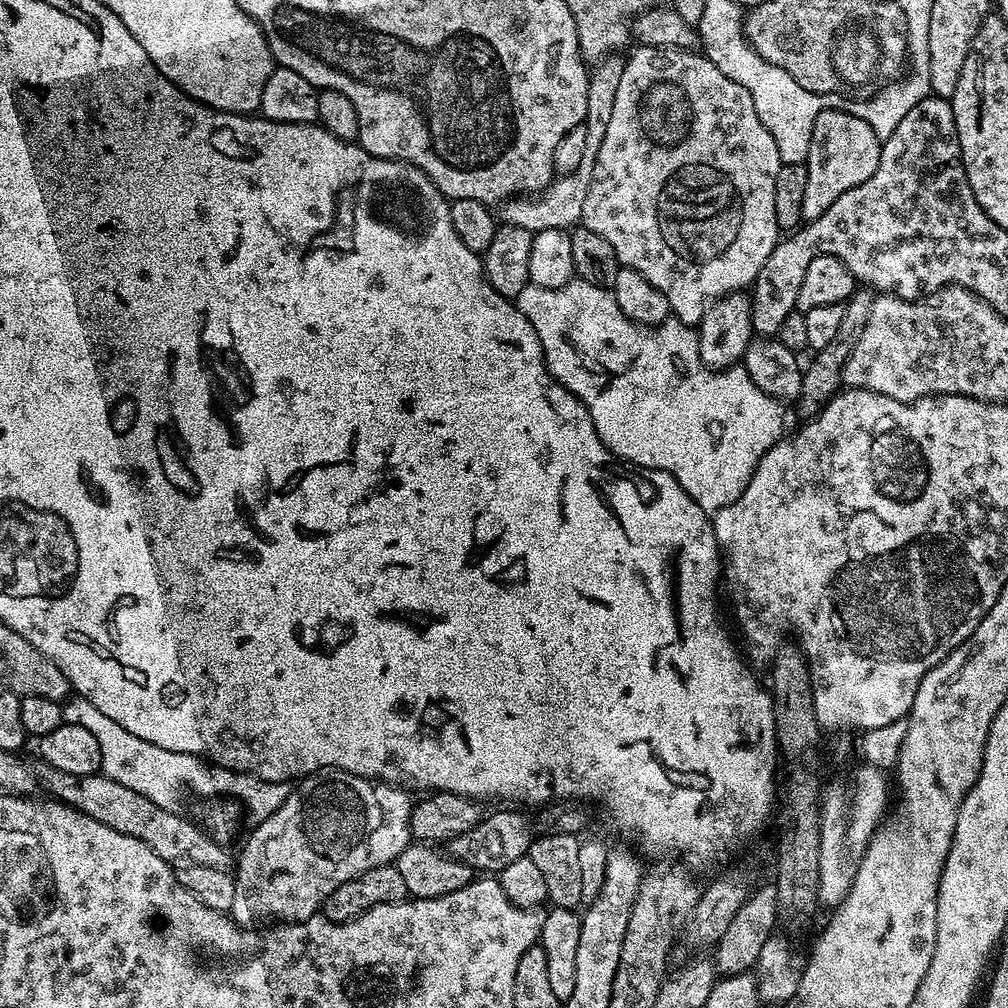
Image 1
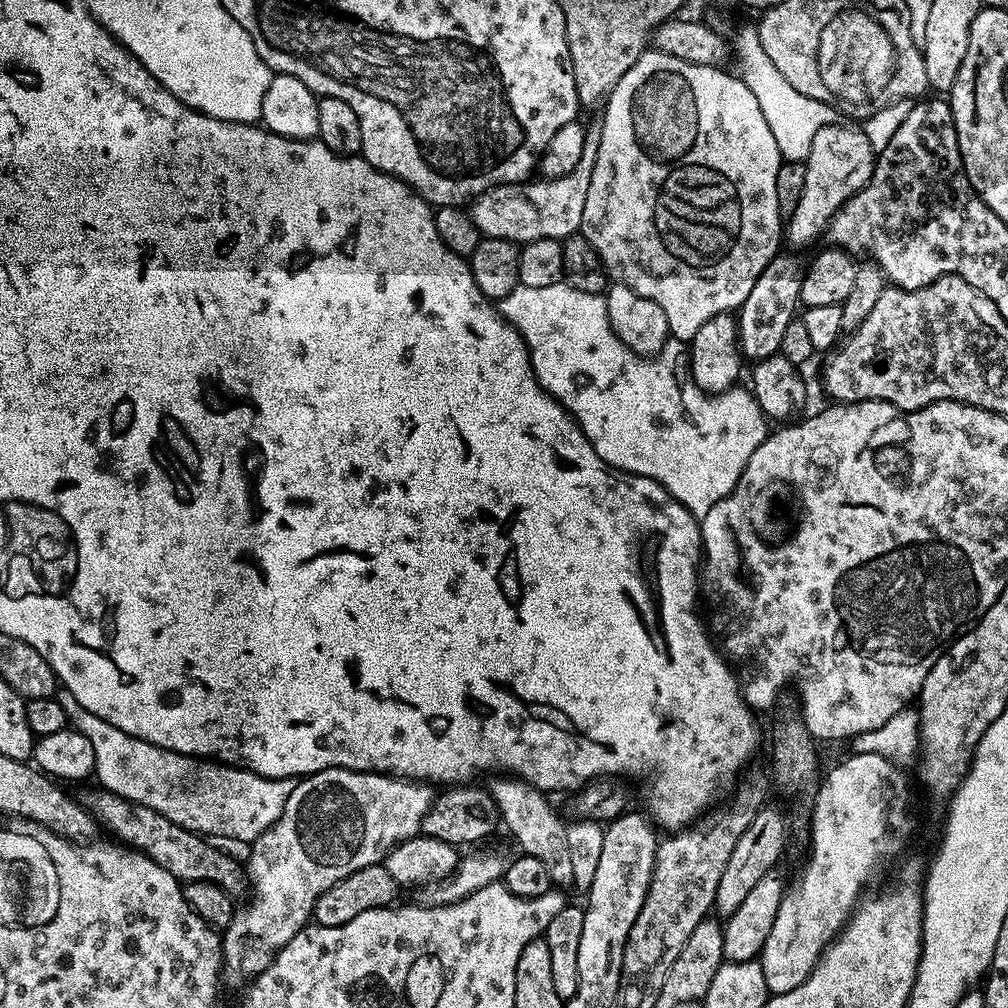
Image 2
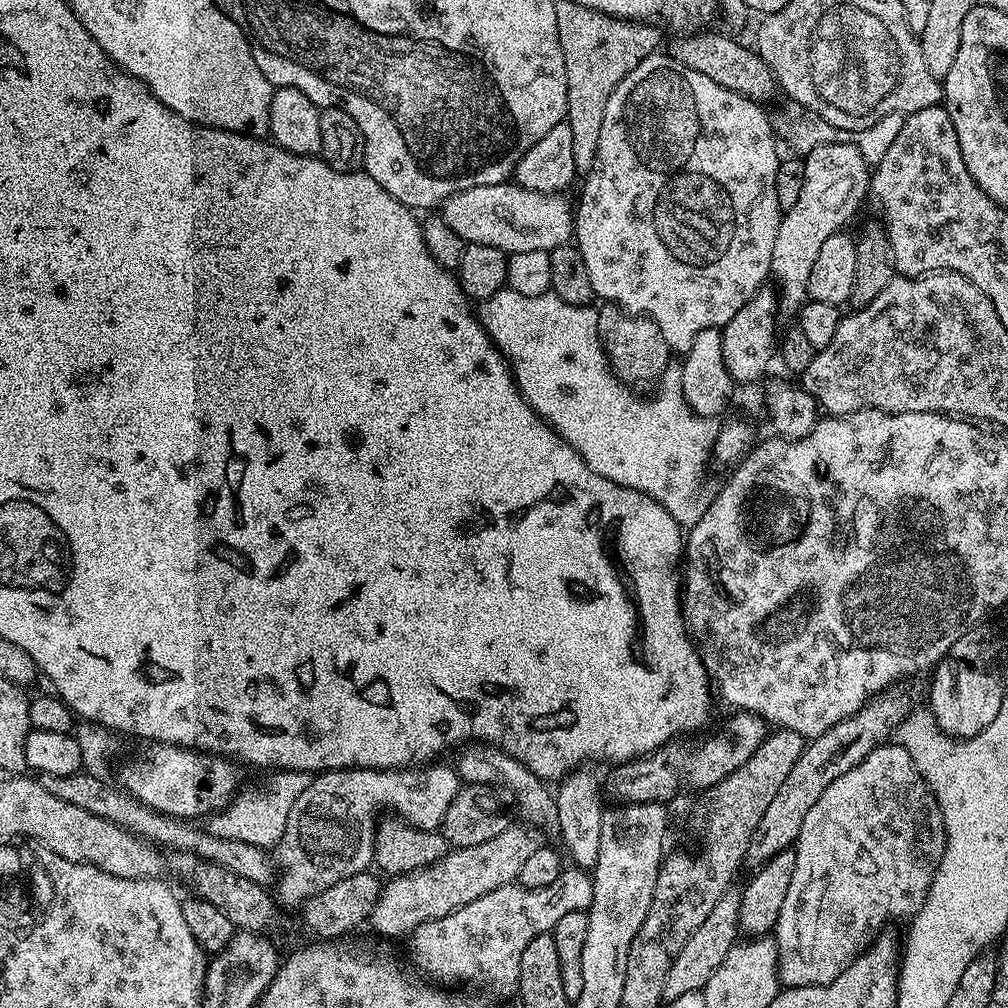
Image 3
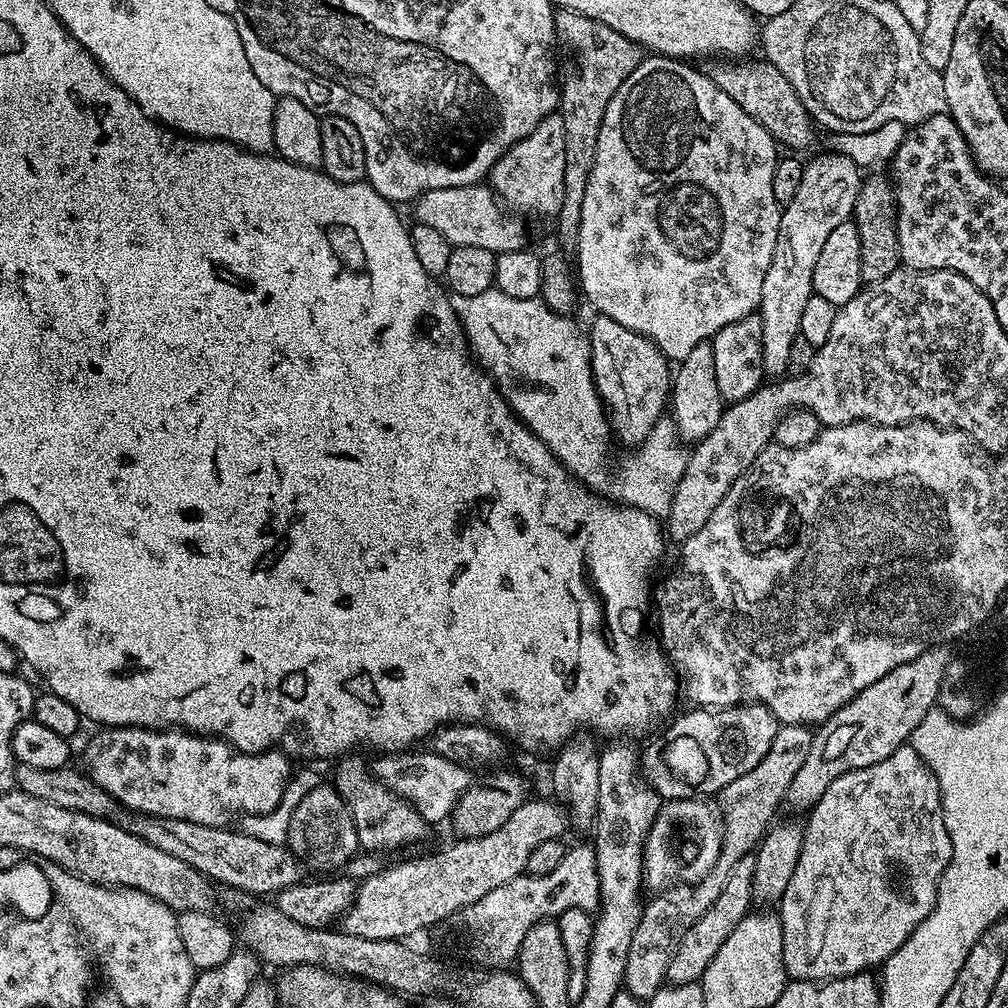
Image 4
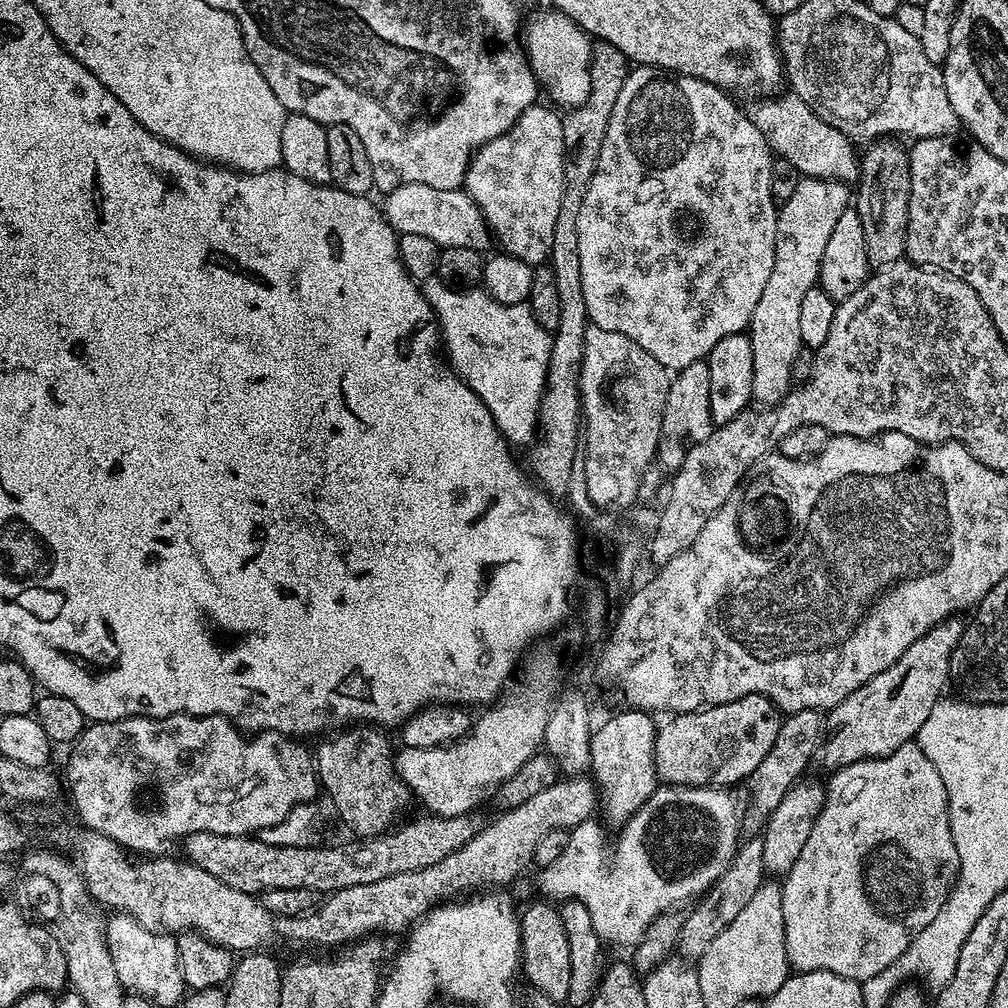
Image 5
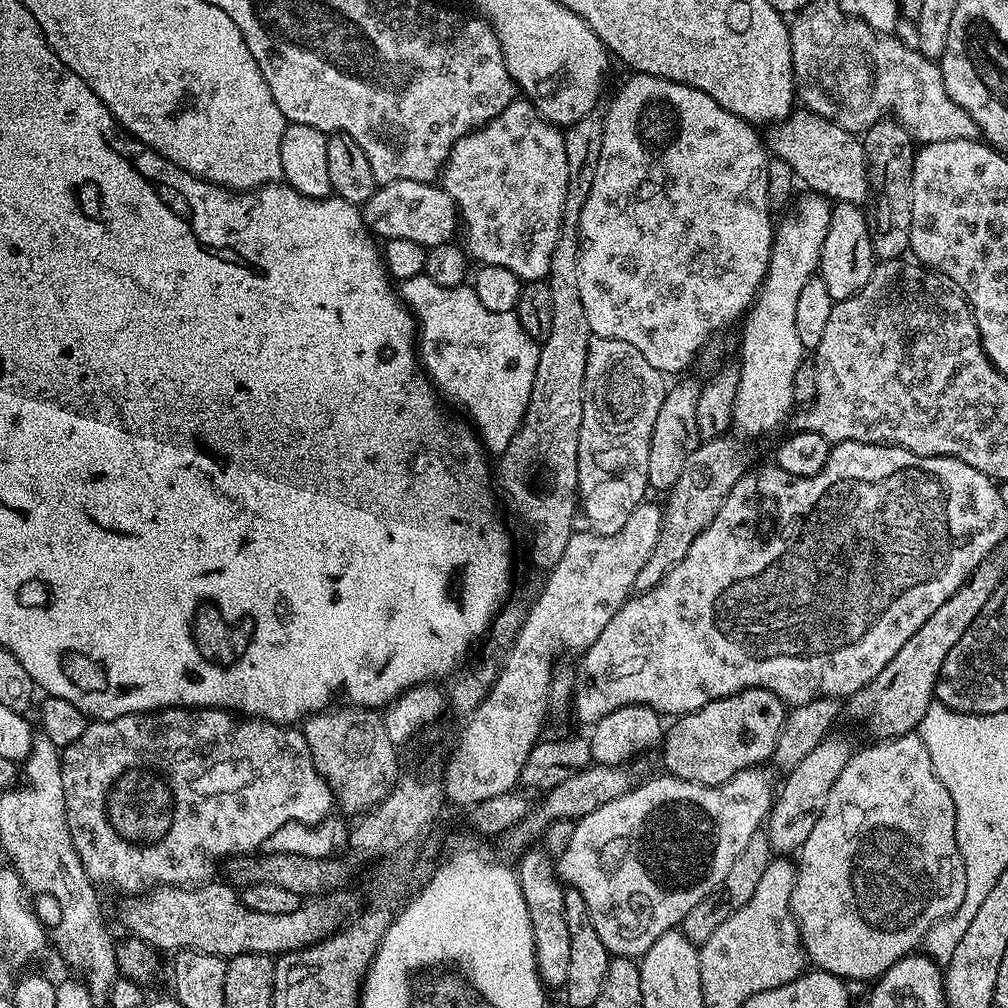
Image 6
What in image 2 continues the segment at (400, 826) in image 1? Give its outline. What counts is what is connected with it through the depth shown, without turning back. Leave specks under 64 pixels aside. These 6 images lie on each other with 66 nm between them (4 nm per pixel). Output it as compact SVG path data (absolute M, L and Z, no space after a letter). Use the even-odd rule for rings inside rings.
M327 768L297 779L281 817L247 849L246 880L250 885L250 896L252 892L256 901L245 908L237 907L231 922L223 929L223 983L227 987L229 984L232 988L243 989L264 973L276 959L276 951L313 919L312 911L318 898L322 898L330 886L342 882L342 878L350 878L350 874L354 874L354 870L362 870L362 866L381 863L395 844L420 832L422 818L426 818L433 799L433 785L382 772Z

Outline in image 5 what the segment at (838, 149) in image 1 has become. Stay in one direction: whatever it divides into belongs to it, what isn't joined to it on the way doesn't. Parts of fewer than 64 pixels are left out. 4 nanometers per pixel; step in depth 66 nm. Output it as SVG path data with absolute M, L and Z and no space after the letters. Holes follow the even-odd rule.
M813 176L801 178L794 194L779 205L774 270L762 289L762 298L758 298L758 306L754 306L752 320L746 329L750 350L754 350L752 399L757 405L777 404L793 387L792 367L802 350L800 303L806 290L817 287L826 241L848 207L850 188L845 181L819 180Z

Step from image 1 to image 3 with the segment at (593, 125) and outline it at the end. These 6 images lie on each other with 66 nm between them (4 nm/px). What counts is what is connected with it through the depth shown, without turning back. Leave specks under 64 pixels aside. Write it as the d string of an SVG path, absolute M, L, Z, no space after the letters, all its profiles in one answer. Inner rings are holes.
M515 182L474 186L444 201L442 215L446 226L450 226L450 230L454 230L454 234L458 234L458 238L462 238L465 244L498 246L498 250L509 254L522 250L550 253L558 246L569 243L574 236L574 204L566 197L567 195L559 192L531 192L529 188L522 188Z

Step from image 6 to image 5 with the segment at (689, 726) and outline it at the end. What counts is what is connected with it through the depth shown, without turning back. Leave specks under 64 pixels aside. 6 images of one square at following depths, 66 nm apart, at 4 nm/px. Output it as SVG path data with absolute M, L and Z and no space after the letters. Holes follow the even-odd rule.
M749 694L741 700L702 708L698 712L682 712L673 715L656 733L656 774L665 785L681 788L707 788L709 786L733 786L739 780L747 781L752 772L770 754L774 738L780 733L782 713L765 696Z

